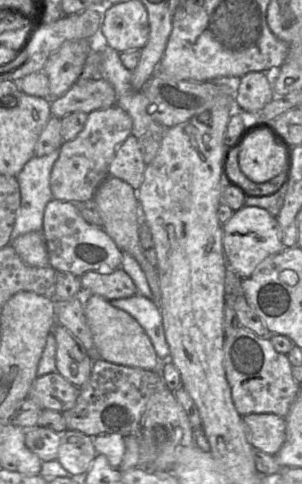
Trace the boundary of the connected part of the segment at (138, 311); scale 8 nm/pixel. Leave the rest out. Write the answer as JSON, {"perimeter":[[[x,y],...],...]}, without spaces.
{"perimeter":[[[136,293],[128,298],[108,301],[113,307],[124,310],[136,319],[148,335],[161,361],[169,359],[170,350],[164,334],[161,311],[151,299]]]}

